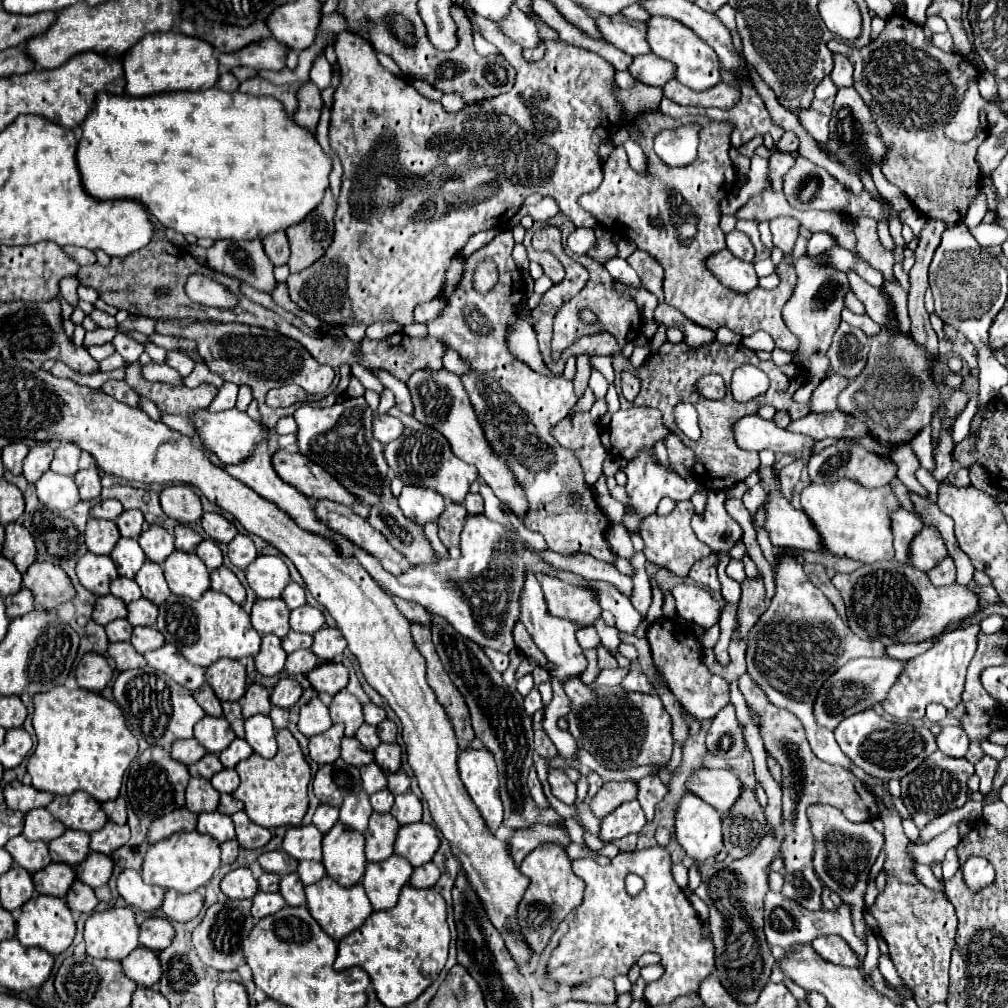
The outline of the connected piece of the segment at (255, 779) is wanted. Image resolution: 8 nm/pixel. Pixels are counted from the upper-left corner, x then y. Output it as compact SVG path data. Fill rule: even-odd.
M278 730L278 754L274 758L262 758L252 754L244 762L236 764L236 772L240 776L240 786L232 796L244 802L244 812L248 818L264 828L274 826L298 826L308 810L308 782L310 782L310 766L304 760L304 754L298 746L298 740L290 734L290 730Z

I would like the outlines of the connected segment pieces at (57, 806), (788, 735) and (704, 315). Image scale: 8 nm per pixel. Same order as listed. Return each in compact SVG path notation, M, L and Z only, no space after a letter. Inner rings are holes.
M82 790L68 794L68 796L56 796L52 800L52 804L48 804L48 810L60 822L64 822L64 826L68 826L68 824L92 824L92 826L68 826L72 830L82 830L82 832L96 832L108 820L100 802L94 800L90 794L84 794Z
M742 674L738 678L738 688L742 690L746 704L762 716L760 734L764 740L764 748L778 760L784 772L784 788L782 788L784 792L784 798L782 798L784 850L782 850L782 856L786 862L786 876L784 876L782 894L786 898L800 902L800 906L804 906L806 910L820 910L822 884L812 868L814 836L812 836L810 820L806 816L806 808L812 804L830 804L830 806L836 806L838 810L852 810L852 822L872 822L874 818L880 816L878 804L874 800L874 794L866 790L866 786L860 780L852 778L854 776L852 772L844 770L842 766L832 766L818 760L810 750L810 744L806 740L804 728L800 726L800 720L792 712L772 706L764 690L756 682L752 682L748 674Z
M658 110L656 112L642 114L640 120L638 120L638 126L640 126L640 132L642 132L642 138L638 140L638 144L642 146L644 154L648 156L648 172L652 176L650 178L638 176L630 168L624 148L614 148L612 154L608 156L608 160L602 166L602 170L604 170L602 184L594 192L580 196L578 204L584 210L588 210L590 214L594 214L598 218L598 222L602 226L606 226L610 232L616 232L620 236L630 238L632 242L636 242L636 246L640 250L648 252L650 256L654 256L662 264L662 268L666 272L664 274L664 296L666 296L666 304L670 304L672 308L680 310L694 324L704 326L704 328L710 328L710 330L718 330L720 326L726 326L726 328L734 330L740 336L752 336L754 332L764 330L764 332L768 332L774 338L776 346L780 346L780 348L788 350L790 354L794 354L798 350L798 346L800 346L800 340L788 330L788 326L782 320L782 308L788 302L788 298L792 296L794 286L796 286L796 272L794 272L792 266L786 266L784 262L778 266L778 276L780 276L778 288L774 288L774 290L762 290L760 286L756 286L754 290L750 290L746 294L738 294L738 292L732 292L732 290L724 288L708 270L704 270L704 258L708 254L712 254L712 252L718 252L718 250L726 248L726 244L724 244L724 232L720 230L718 222L720 222L720 200L726 198L728 192L732 192L732 186L736 182L736 172L734 172L732 160L728 156L732 126L722 124L722 122L712 122L708 118L698 118L698 116L684 116L684 118L672 120L672 118L664 118L664 114L660 114ZM690 122L694 122L694 124L700 126L698 156L688 166L670 168L670 166L666 166L656 156L656 152L652 148L654 138L663 129L680 128L680 126L686 126Z

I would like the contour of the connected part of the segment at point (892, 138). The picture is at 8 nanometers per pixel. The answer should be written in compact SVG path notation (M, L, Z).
M890 16L886 20L886 28L878 38L874 38L864 48L854 48L844 42L830 40L828 48L836 54L844 54L854 64L854 88L862 96L862 100L872 110L876 126L884 136L884 144L888 146L888 158L882 164L882 172L898 186L904 194L908 194L910 202L920 208L924 214L932 214L932 218L940 218L944 222L962 222L966 218L966 210L980 194L980 168L976 162L976 150L988 136L986 112L980 112L980 128L974 140L958 144L944 136L944 126L956 114L958 104L964 100L964 92L968 90L968 80L978 78L978 70L960 54L944 52L926 40L922 26L916 26L904 16Z

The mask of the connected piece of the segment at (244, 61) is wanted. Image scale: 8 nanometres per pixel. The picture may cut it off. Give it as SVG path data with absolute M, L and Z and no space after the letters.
M270 36L264 40L252 42L232 54L218 54L218 60L226 70L234 66L252 66L254 70L266 68L266 70L280 72L286 68L286 54L288 54L288 48Z

